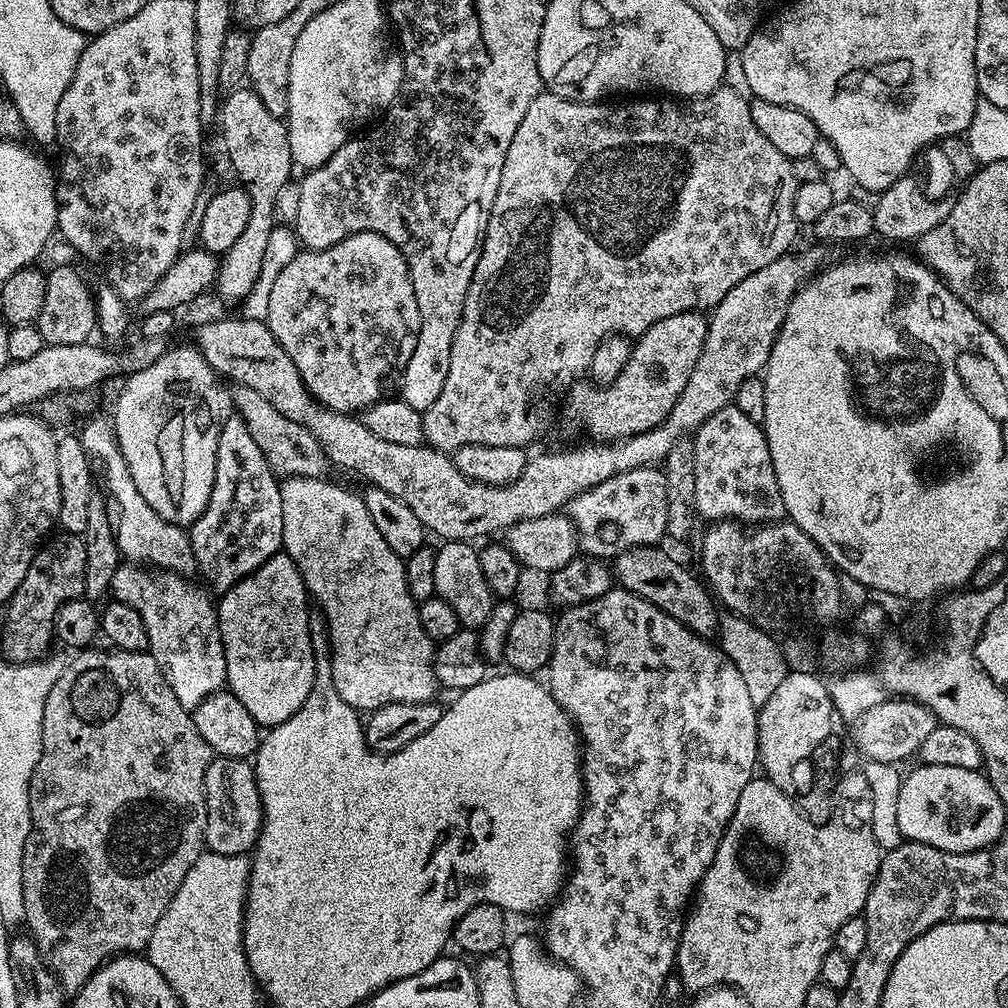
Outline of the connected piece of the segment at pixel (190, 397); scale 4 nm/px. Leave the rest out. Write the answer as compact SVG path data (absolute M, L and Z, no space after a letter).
M172 346L162 354L162 358L158 358L158 362L154 362L154 366L146 366L146 370L138 370L127 377L123 381L124 389L116 400L114 427L122 458L126 458L126 466L130 466L130 478L134 478L138 494L146 498L146 506L153 508L158 518L166 518L166 522L171 524L190 526L204 513L210 502L220 426L226 416L226 396L220 393L219 382L218 373L208 365L196 347Z

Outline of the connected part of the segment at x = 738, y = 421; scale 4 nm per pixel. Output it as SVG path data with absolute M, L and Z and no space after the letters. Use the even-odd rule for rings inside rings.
M729 406L706 418L694 439L694 502L703 519L705 516L708 522L739 522L744 526L767 526L785 519L770 446L757 421Z

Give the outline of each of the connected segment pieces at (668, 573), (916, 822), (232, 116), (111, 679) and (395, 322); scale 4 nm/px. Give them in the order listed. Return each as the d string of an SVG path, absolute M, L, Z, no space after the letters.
M663 547L631 548L620 552L614 558L614 580L623 591L646 598L658 610L670 614L699 636L712 638L718 632L718 609L707 583L699 575L692 576L688 568L683 568L672 556L663 552Z
M920 764L903 777L898 794L898 826L904 840L917 840L947 852L991 848L1006 830L1006 806L987 775L962 766Z
M241 86L223 97L218 112L218 128L224 131L224 152L240 179L237 180L239 187L245 188L252 200L252 209L246 230L242 230L234 246L222 254L214 288L228 300L243 302L254 282L258 282L258 274L262 274L262 258L266 254L266 246L272 240L272 230L278 224L275 216L276 199L294 173L294 165L287 123L281 117L270 114L270 110L262 106L262 98L258 98L251 87Z
M84 650L76 654L72 661L69 659L58 682L54 682L54 686L48 691L46 710L42 718L42 754L38 758L38 766L32 772L28 787L32 825L22 854L22 898L26 902L24 924L36 941L44 965L56 975L68 994L79 992L81 986L112 957L140 954L147 949L150 934L154 934L154 926L158 926L158 918L166 914L166 906L170 906L178 886L182 886L182 878L186 878L190 866L194 866L194 862L198 862L198 858L206 850L204 779L206 766L210 766L214 755L210 746L206 746L206 738L198 734L198 726L194 726L191 711L184 708L178 698L174 698L174 690L170 690L151 652L92 651L96 650Z
M355 232L352 236L344 237L342 242L330 246L326 250L317 252L300 250L297 251L294 258L290 258L289 264L282 269L282 274L278 274L278 278L274 281L266 323L274 334L274 338L278 338L282 350L286 350L286 354L290 354L290 362L294 362L294 366L298 368L298 374L302 376L302 382L308 389L308 393L330 410L356 414L370 407L371 404L377 404L379 400L385 399L387 392L384 391L391 384L393 387L397 383L406 362L410 362L410 354L414 354L414 342L418 342L420 311L418 310L418 298L414 298L414 286L410 282L408 267L400 251L386 238L382 238L382 234Z

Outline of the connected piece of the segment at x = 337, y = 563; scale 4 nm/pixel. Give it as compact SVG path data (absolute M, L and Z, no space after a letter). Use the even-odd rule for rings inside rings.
M286 476L280 480L280 493L282 494L282 538L284 539L283 551L298 566L304 579L305 589L314 601L328 624L328 642L332 645L332 677L334 690L346 702L355 708L357 713L370 714L375 708L381 708L394 702L426 702L437 699L438 685L434 674L434 654L436 649L434 641L428 637L426 630L422 630L422 621L418 619L418 602L408 589L408 572L404 568L404 560L394 550L390 550L386 538L382 538L378 526L374 526L374 518L370 518L370 510L366 510L366 502L359 491L351 492L340 484L331 484L328 478L318 476Z

